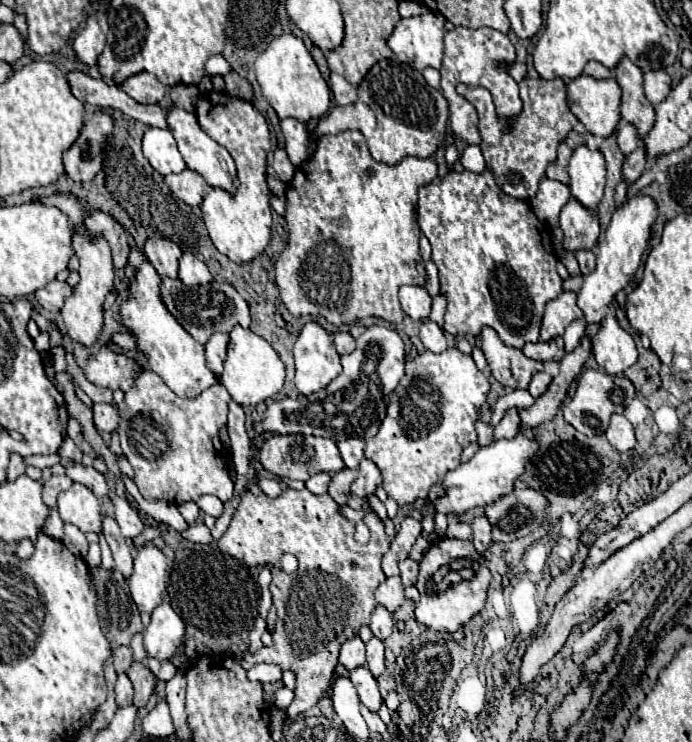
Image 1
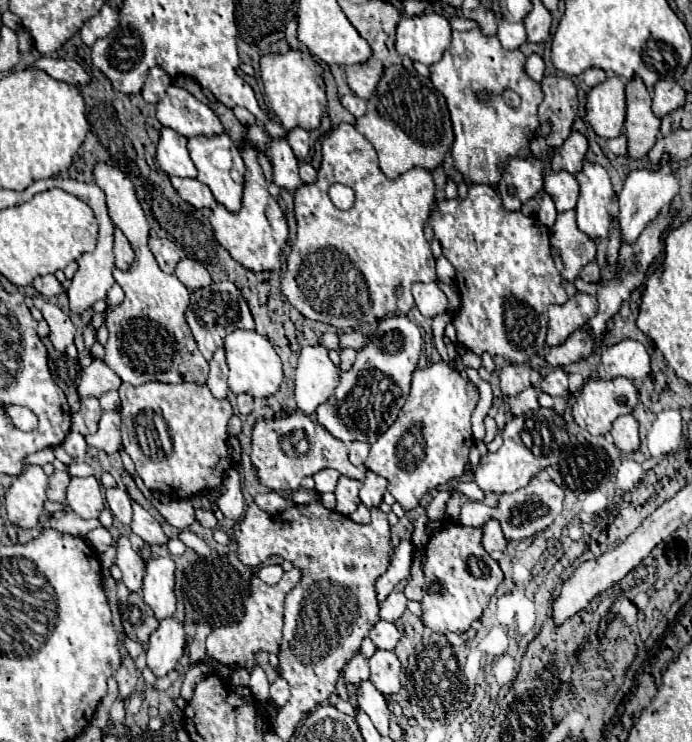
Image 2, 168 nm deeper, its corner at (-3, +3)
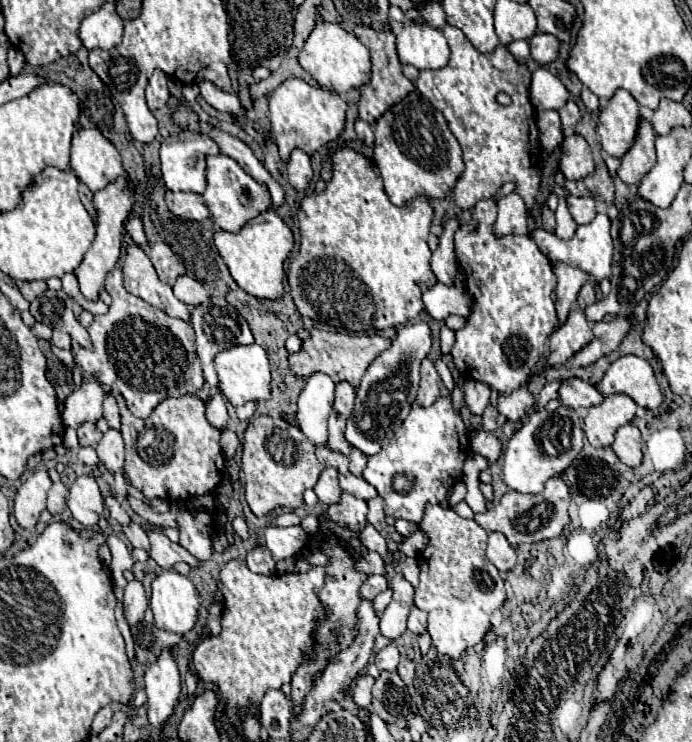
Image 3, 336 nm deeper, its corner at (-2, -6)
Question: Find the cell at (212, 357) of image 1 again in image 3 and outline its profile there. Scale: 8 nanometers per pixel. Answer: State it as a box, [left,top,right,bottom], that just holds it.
[206,394,228,428]

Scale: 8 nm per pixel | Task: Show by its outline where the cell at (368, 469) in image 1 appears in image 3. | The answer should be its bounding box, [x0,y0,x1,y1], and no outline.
[368,496,386,532]

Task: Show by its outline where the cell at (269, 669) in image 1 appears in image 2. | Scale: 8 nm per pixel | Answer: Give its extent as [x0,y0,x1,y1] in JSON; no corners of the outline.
[251,667,269,703]

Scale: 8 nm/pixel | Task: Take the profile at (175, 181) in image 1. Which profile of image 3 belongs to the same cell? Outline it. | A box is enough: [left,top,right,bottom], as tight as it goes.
[166,190,210,220]

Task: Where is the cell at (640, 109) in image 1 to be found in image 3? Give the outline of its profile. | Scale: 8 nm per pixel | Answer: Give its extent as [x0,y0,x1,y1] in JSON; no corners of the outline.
[618,116,656,184]

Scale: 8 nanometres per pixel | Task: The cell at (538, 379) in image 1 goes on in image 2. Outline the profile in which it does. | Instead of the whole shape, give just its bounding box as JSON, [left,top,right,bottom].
[539,367,571,399]

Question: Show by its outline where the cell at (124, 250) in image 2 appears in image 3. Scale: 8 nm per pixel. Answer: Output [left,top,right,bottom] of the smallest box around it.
[122,246,190,322]

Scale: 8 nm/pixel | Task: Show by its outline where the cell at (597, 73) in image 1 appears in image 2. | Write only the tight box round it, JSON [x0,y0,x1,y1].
[583,69,607,89]

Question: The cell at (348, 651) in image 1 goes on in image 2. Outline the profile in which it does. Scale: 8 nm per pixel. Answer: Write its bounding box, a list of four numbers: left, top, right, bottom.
[345,655,369,685]

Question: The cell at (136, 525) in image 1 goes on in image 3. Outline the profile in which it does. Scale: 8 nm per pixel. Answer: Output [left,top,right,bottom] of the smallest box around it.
[148,530,198,570]

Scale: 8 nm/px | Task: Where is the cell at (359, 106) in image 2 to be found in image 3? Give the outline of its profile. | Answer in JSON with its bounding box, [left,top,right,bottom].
[354,120,374,146]

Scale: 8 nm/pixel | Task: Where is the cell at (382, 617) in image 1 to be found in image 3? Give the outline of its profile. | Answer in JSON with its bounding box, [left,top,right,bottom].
[374,642,400,670]

